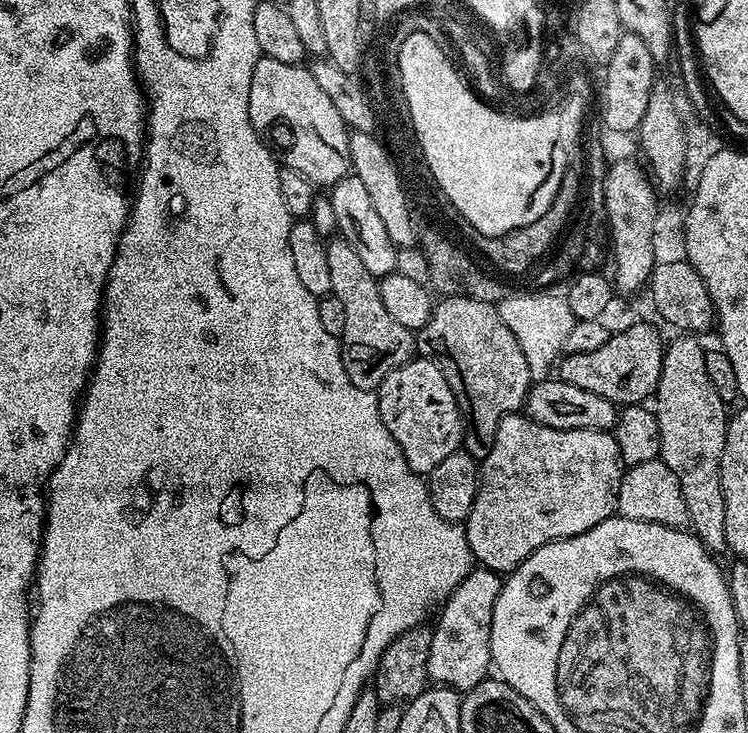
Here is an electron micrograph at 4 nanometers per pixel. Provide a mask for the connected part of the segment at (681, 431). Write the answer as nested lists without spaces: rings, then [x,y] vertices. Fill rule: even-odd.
[[[680,334],[665,347],[663,370],[660,371],[659,386],[654,393],[654,411],[658,418],[660,459],[674,471],[682,487],[682,496],[686,501],[689,525],[708,551],[721,555],[727,551],[726,544],[726,510],[722,498],[720,464],[722,450],[725,449],[725,434],[728,429],[727,403],[714,389],[714,384],[706,371],[706,350],[692,334]]]

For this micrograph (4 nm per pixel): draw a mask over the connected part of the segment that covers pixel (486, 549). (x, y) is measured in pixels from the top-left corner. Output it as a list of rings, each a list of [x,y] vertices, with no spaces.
[[[527,414],[504,416],[494,434],[494,446],[480,464],[480,485],[466,521],[470,550],[477,565],[507,574],[534,550],[555,540],[570,538],[598,526],[616,512],[620,480],[624,477],[618,442],[612,432],[558,430],[534,422]]]

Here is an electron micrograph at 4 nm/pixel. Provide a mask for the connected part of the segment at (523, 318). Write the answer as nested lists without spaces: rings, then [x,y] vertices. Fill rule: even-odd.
[[[556,290],[518,294],[517,297],[506,298],[496,304],[496,312],[506,322],[510,334],[518,338],[518,346],[522,346],[522,354],[526,354],[526,366],[530,366],[533,381],[546,380],[553,375],[558,361],[561,359],[566,338],[570,329],[576,325],[574,314],[570,314],[567,295],[560,296]]]

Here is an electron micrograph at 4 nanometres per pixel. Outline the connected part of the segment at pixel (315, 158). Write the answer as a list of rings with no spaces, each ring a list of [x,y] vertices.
[[[261,55],[254,66],[254,78],[250,78],[250,122],[265,144],[269,145],[278,157],[279,163],[293,168],[304,175],[315,186],[337,184],[343,176],[349,175],[352,167],[350,158],[350,129],[342,114],[338,114],[334,102],[322,91],[322,86],[314,82],[314,74],[300,64],[287,64],[274,58]]]

